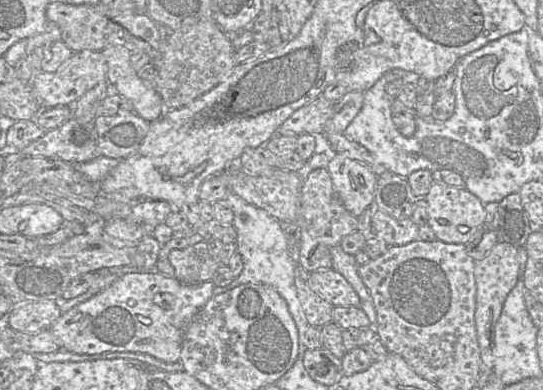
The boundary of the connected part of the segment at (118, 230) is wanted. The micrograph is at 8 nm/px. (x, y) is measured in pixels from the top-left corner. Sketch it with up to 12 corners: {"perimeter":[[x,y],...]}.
{"perimeter":[[141,200],[126,218],[105,220],[104,240],[135,246],[175,211]]}

